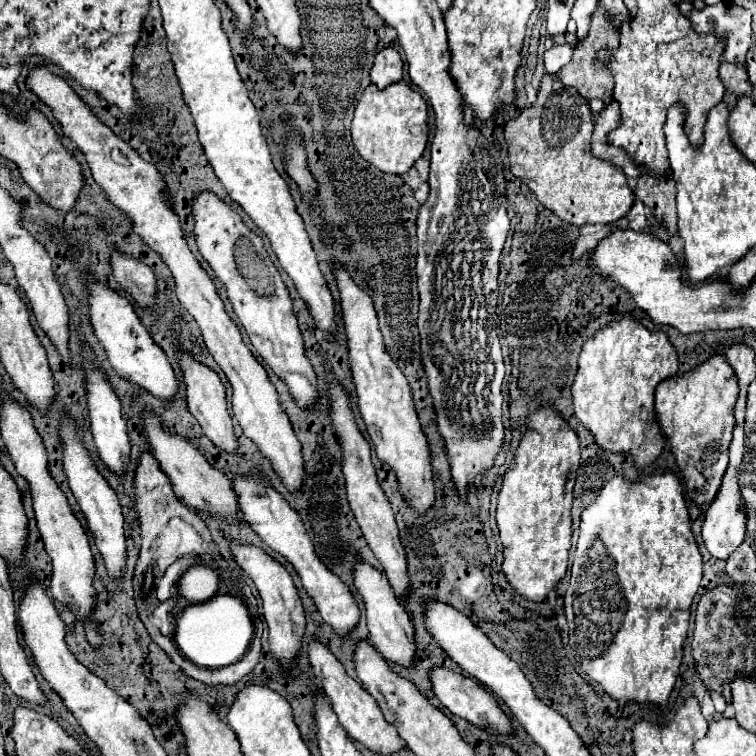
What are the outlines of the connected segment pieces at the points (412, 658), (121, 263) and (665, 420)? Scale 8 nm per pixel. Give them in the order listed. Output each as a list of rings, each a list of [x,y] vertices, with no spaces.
[[[356,560],[354,564],[354,584],[358,592],[364,598],[366,606],[366,620],[370,630],[370,640],[374,648],[382,654],[384,660],[398,664],[402,668],[410,668],[416,664],[416,642],[414,642],[414,624],[410,622],[410,616],[396,600],[386,576],[378,570],[374,570],[370,564]]]
[[[114,250],[112,268],[116,282],[124,286],[124,290],[138,302],[138,306],[154,306],[156,278],[146,264]]]
[[[714,354],[708,362],[702,362],[694,370],[690,370],[684,376],[672,376],[668,380],[662,380],[656,386],[656,416],[662,428],[662,434],[668,438],[672,452],[676,456],[676,464],[682,472],[684,486],[694,488],[692,500],[702,506],[712,502],[712,496],[716,496],[716,488],[720,488],[720,480],[724,476],[724,468],[728,466],[728,446],[732,440],[732,428],[734,428],[734,404],[738,400],[738,380],[728,364],[728,360],[722,354]]]

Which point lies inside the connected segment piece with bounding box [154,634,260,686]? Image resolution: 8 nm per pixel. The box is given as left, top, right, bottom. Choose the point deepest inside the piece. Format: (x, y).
(223, 676)

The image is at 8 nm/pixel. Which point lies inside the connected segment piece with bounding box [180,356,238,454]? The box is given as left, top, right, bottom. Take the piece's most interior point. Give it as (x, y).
(206, 398)

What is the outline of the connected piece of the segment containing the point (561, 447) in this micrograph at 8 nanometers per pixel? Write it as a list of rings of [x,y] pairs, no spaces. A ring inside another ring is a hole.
[[[540,406],[538,410],[530,412],[526,430],[514,452],[514,460],[504,474],[502,488],[498,492],[496,522],[500,528],[500,540],[504,544],[502,570],[510,586],[532,602],[544,600],[546,594],[566,576],[568,550],[572,538],[572,518],[570,518],[572,488],[578,466],[580,466],[580,438],[570,428],[570,424],[556,410],[550,410],[548,406]],[[526,548],[530,548],[532,554],[526,554]]]

